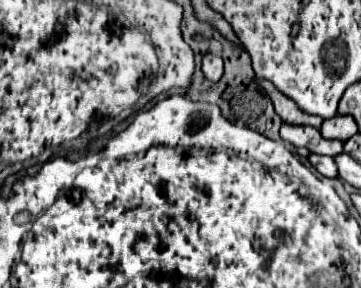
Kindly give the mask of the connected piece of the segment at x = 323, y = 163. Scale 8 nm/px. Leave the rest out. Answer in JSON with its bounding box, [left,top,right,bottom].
[308,153,338,177]

